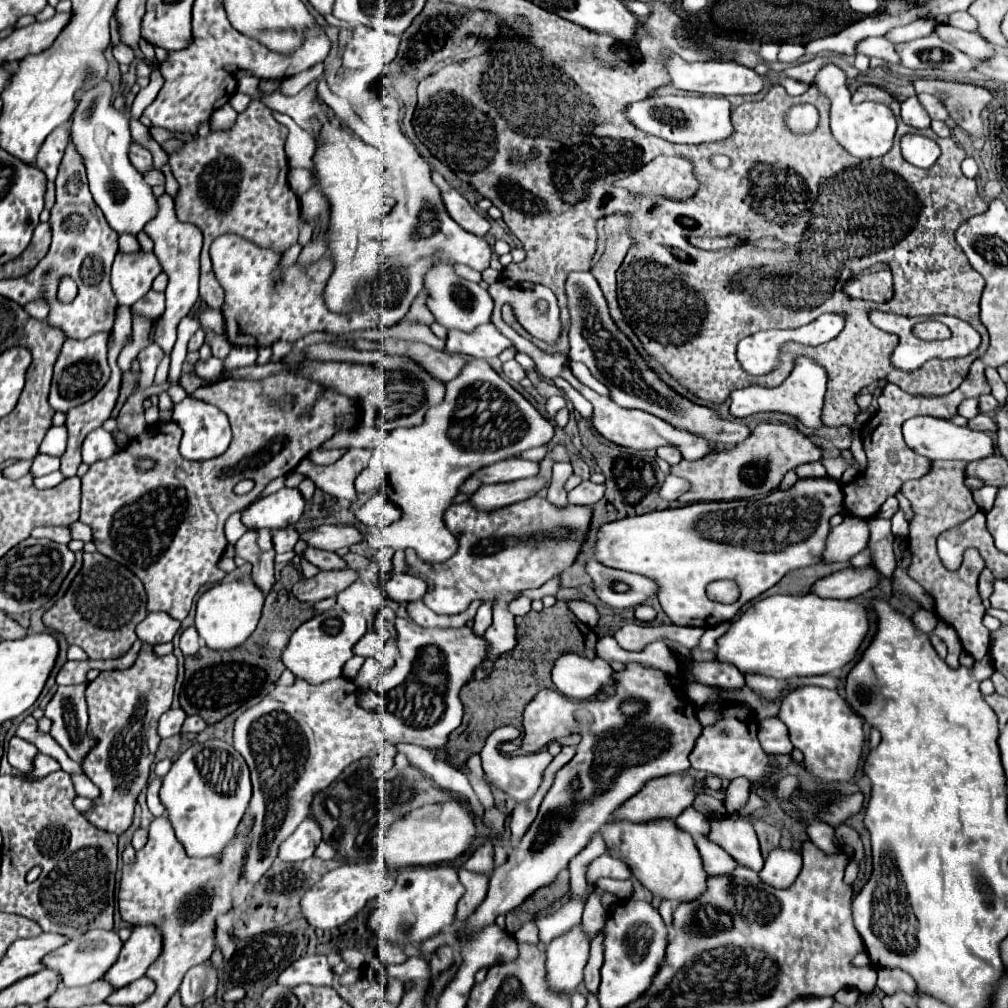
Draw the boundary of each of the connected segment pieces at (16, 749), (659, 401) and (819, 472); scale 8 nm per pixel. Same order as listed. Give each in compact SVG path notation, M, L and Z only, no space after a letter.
M13 736L11 742L9 742L9 752L7 752L7 758L9 758L9 764L13 768L17 768L19 772L23 774L31 774L31 770L35 768L33 766L33 760L37 758L39 750L35 744L19 738L19 736Z
M569 272L565 280L565 294L567 294L569 316L571 316L569 358L583 362L591 370L591 374L609 388L611 400L615 404L623 408L637 408L649 412L669 422L671 426L689 430L713 444L735 444L747 438L749 428L745 424L729 422L721 418L721 414L715 408L699 406L687 400L659 378L659 374L643 360L643 356L637 352L631 340L613 322L607 308L607 300L593 272Z
M821 460L801 464L801 466L795 468L795 472L797 472L797 476L801 476L801 478L805 478L805 476L817 476L817 478L819 478L819 476L827 476L827 470L825 470L825 466L823 466Z

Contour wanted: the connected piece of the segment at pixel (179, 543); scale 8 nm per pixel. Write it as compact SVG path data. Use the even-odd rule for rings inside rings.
M295 374L291 382L291 390L297 396L297 406L291 410L291 414L279 414L279 410L267 410L263 402L267 402L267 394L271 394L271 386L275 384L273 376L265 380L233 380L233 378L221 378L213 384L205 384L197 388L193 394L197 398L203 398L205 402L211 402L221 412L227 414L233 440L223 452L223 456L203 460L203 462L187 462L177 460L177 446L181 440L181 428L175 422L155 422L147 426L145 432L141 432L123 452L113 454L107 460L95 462L89 466L89 472L81 478L83 494L81 494L81 514L79 520L93 530L97 552L103 556L123 564L129 568L145 586L147 594L147 610L163 610L171 614L177 620L183 620L193 604L195 594L209 584L217 584L225 578L225 572L217 568L219 558L223 556L227 548L225 538L225 522L227 518L259 498L259 494L265 490L265 486L277 478L279 474L289 474L295 470L295 466L315 448L319 448L327 438L331 438L335 430L335 414L345 414L355 410L355 402L351 398L345 398L341 394L335 394L329 388L323 388L317 382L309 382ZM133 456L149 456L157 460L157 466L151 472L137 472L133 468ZM241 480L253 480L255 488L249 494L235 494L233 488Z

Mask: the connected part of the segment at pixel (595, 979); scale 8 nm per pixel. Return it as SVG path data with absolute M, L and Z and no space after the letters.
M597 934L591 940L591 950L589 950L589 960L585 966L585 986L591 994L597 994L599 988L599 968L603 964L603 944L601 944L601 934Z

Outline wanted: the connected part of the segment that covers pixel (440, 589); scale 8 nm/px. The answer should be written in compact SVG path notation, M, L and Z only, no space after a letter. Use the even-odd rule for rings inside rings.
M531 496L515 506L505 506L503 510L497 512L477 512L473 510L467 502L463 504L453 504L445 510L445 526L459 538L459 550L453 554L449 560L441 564L427 564L423 560L415 560L415 554L411 548L405 550L405 562L409 566L407 574L411 576L427 576L433 582L433 590L429 590L423 596L423 602L437 614L457 614L465 610L465 604L471 604L471 600L493 600L495 610L493 610L493 624L489 626L484 634L485 639L489 640L491 650L489 650L489 660L495 660L499 654L511 650L515 646L515 622L513 614L503 610L511 598L517 596L519 590L525 588L539 588L547 580L561 576L579 556L589 526L591 526L593 510L589 506L555 506L547 498L541 496Z

